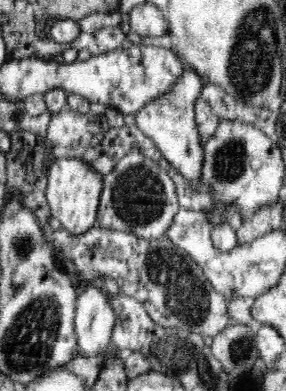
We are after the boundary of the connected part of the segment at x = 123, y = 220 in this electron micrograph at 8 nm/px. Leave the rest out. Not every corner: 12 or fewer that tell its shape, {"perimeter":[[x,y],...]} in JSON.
{"perimeter":[[134,148],[104,175],[100,229],[157,239],[174,181]]}

